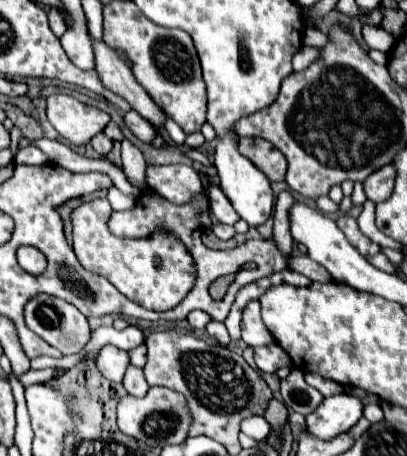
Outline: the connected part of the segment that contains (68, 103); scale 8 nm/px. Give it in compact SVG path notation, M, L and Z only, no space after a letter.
M57 94L47 98L47 118L53 128L73 146L87 146L93 136L103 132L109 114L81 104L77 98Z

